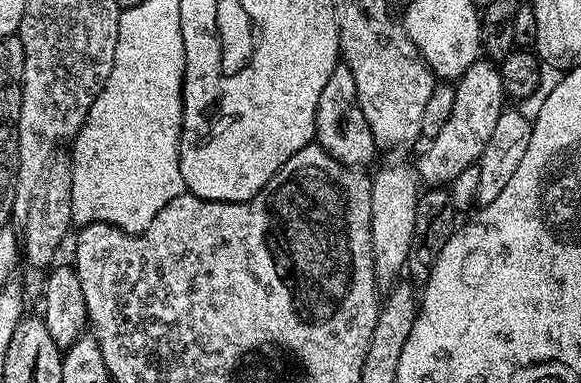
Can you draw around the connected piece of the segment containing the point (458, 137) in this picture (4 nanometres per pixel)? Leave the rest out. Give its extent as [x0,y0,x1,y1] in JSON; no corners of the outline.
[416,60,507,188]

